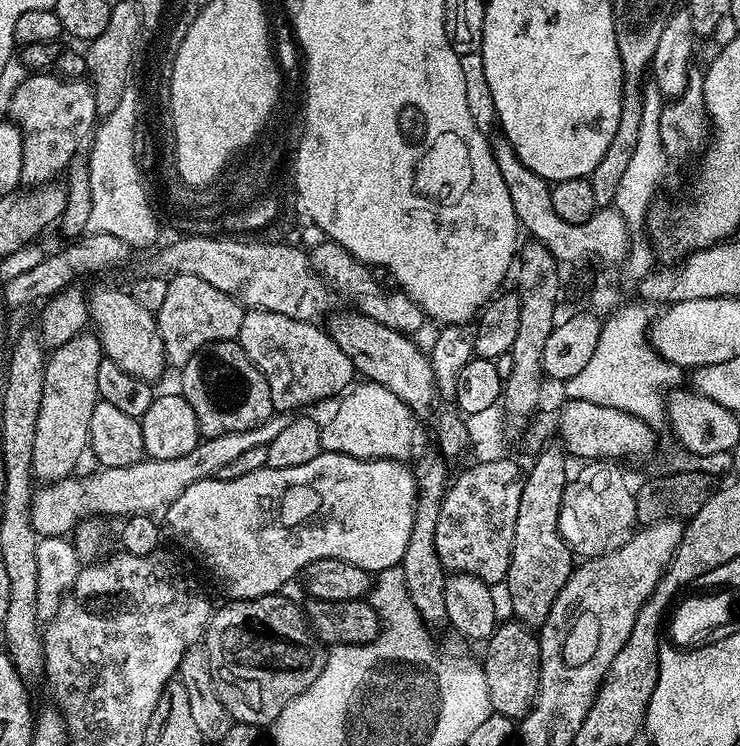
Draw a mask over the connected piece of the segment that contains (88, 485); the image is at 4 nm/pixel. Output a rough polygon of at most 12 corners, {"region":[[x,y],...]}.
{"region":[[192,458],[97,467],[37,487],[37,537],[167,509],[214,474]]}

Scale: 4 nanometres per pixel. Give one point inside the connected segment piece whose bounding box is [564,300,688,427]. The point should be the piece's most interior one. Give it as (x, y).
(624, 372)

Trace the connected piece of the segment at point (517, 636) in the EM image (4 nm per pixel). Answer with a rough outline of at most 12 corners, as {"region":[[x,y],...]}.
{"region":[[499,623],[482,663],[493,713],[521,720],[540,685],[540,642]]}

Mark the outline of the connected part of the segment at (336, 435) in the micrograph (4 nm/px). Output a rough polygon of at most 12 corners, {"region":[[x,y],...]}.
{"region":[[371,382],[339,401],[323,451],[404,460],[414,413]]}

